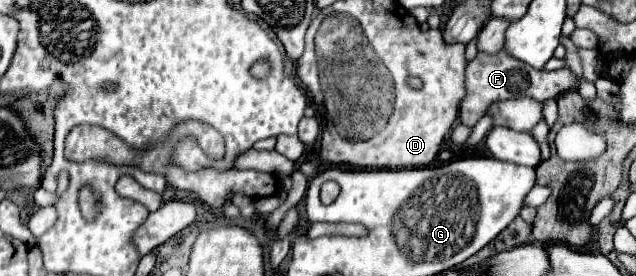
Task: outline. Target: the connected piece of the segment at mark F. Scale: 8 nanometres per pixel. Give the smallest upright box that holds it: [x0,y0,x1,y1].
[461,50,579,128]

